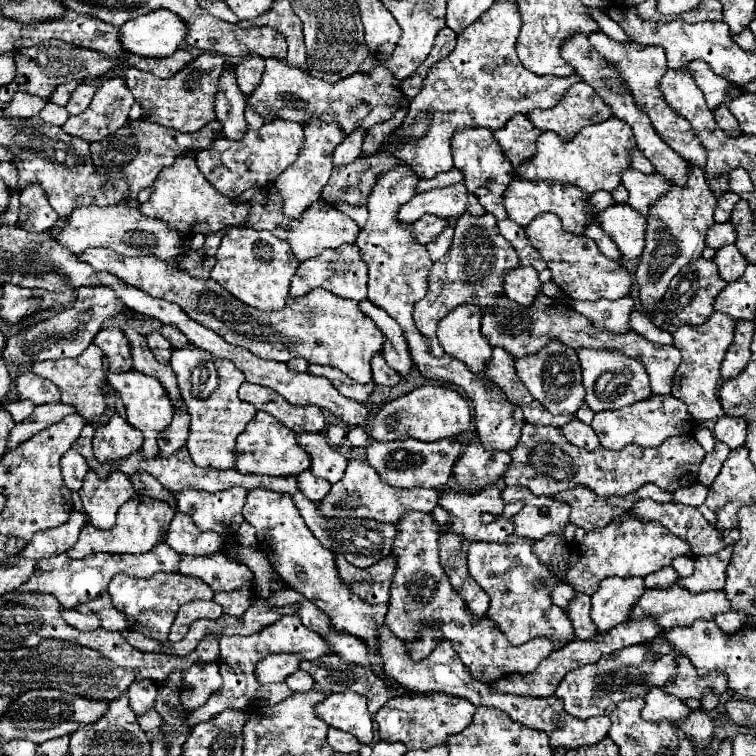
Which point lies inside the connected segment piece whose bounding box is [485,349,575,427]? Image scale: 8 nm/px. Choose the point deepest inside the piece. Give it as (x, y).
(499, 368)

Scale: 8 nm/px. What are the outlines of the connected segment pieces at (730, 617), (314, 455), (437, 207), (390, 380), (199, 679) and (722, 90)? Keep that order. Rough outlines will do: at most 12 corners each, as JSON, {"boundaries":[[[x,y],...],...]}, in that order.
{"boundaries":[[[742,611],[718,613],[715,622],[724,632],[736,632],[745,624]],[[295,433],[309,471],[337,483],[347,467],[323,433]],[[463,183],[417,193],[399,209],[399,221],[425,213],[457,219],[483,215],[477,195]],[[381,353],[371,359],[377,385],[397,385],[401,377]],[[219,663],[183,671],[179,701],[201,707],[221,687]],[[701,59],[689,63],[697,87],[707,105],[717,109],[735,83],[721,79]]]}

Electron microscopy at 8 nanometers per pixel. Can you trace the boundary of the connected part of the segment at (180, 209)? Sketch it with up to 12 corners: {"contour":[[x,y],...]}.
{"contour":[[193,153],[163,167],[139,211],[187,239],[243,225],[249,201],[221,195]]}

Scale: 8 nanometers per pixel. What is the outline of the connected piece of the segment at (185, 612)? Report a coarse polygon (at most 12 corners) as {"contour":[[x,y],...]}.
{"contour":[[189,601],[182,605],[169,633],[181,641],[189,625],[198,619],[217,619],[221,605]]}

